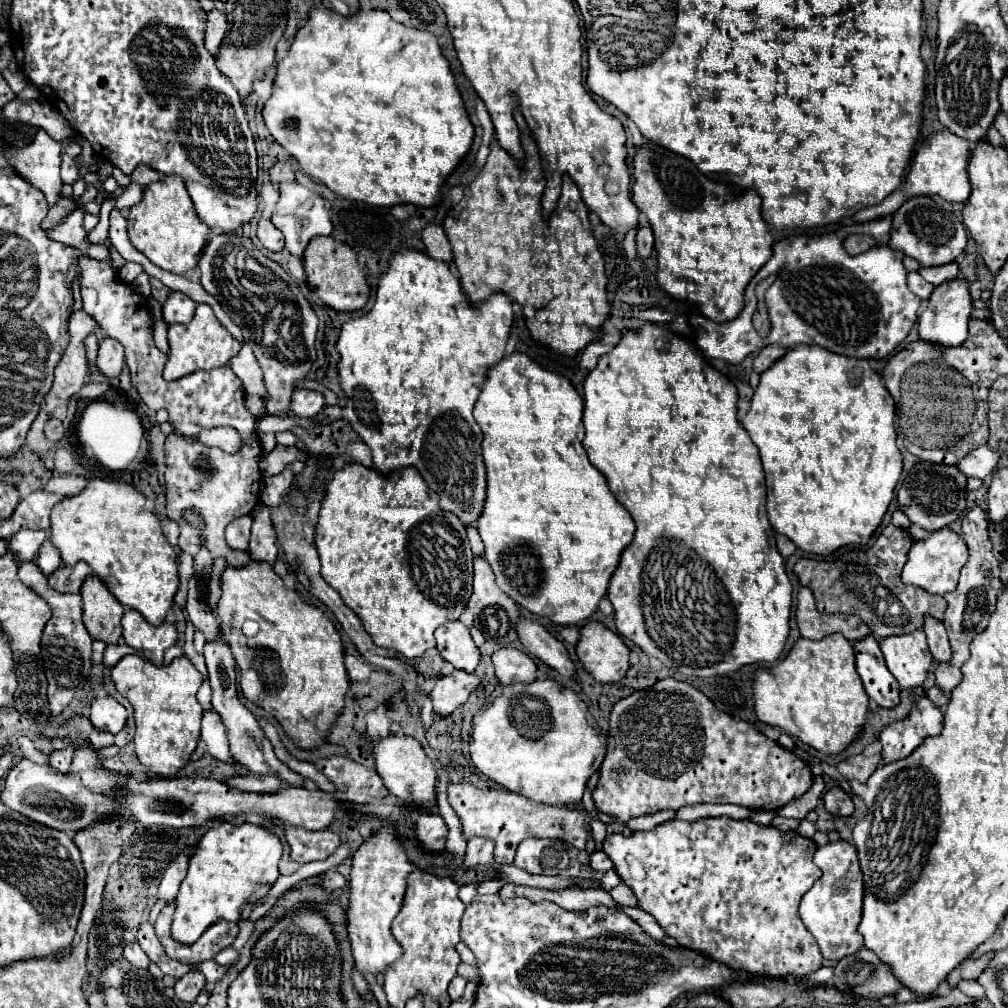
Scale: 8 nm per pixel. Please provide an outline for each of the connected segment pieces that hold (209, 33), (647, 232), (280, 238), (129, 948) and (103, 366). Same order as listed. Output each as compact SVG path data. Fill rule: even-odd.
M212 9L208 11L208 19L206 19L206 49L216 55L220 41L226 33L226 15L220 9Z
M648 223L638 229L638 233L636 233L636 247L638 247L638 257L640 259L646 259L652 253L654 237L652 237L652 229L650 229Z
M260 219L256 233L258 233L260 243L262 243L266 249L270 249L270 251L274 251L274 253L284 249L284 235L282 235L280 229L274 227L274 223L272 223L270 219Z
M136 941L130 943L130 945L126 945L126 949L124 949L124 959L126 959L130 965L142 967L142 969L146 969L146 967L150 965L150 959L144 955L144 951L140 949L140 945L138 945Z
M104 339L100 341L100 351L96 359L98 369L108 377L118 377L124 365L124 349L116 339Z

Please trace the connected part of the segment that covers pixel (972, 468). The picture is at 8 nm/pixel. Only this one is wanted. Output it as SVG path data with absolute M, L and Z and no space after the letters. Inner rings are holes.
M986 445L978 447L976 451L970 451L964 459L960 459L960 463L956 463L956 467L960 467L960 471L964 471L964 475L976 477L976 479L986 479L998 465L1000 455L992 449L988 449Z

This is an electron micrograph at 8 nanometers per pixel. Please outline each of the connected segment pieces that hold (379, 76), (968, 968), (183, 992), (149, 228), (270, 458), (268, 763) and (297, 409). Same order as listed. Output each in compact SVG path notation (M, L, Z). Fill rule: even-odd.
M312 9L308 15L308 21L302 29L298 29L288 55L278 61L276 67L276 79L274 79L274 91L272 97L264 105L264 121L276 143L280 143L300 165L300 169L322 181L330 191L354 199L354 201L364 201L368 205L378 205L378 207L392 207L398 203L414 203L420 207L432 207L434 203L440 201L440 187L446 181L446 177L452 173L452 169L460 163L460 159L468 153L474 137L472 123L466 115L462 97L456 89L454 75L450 71L448 59L442 55L438 47L438 39L428 33L428 31L418 31L412 27L406 27L398 21L394 21L386 11L382 9L370 9L370 11L358 11L354 15L340 15L332 9Z
M988 953L988 955L984 955L984 957L980 957L980 959L972 959L972 961L966 961L966 963L960 963L956 969L954 969L954 973L952 975L948 975L948 983L950 985L956 985L956 981L962 981L962 979L976 979L982 971L984 971L984 967L988 965L988 961L992 959L992 955L994 953ZM956 977L956 981L952 983L952 979Z
M190 971L184 977L180 977L174 985L174 993L180 1001L184 1003L192 1003L196 999L196 995L202 991L202 987L206 985L206 979L202 973L198 971Z
M162 177L160 181L144 187L142 201L136 203L128 213L128 235L132 245L154 265L176 275L184 275L198 265L208 233L210 229L198 219L192 199L180 177Z
M276 445L268 455L262 457L260 461L260 471L264 477L272 477L272 475L278 475L282 473L284 465L296 461L302 457L302 451L296 449L296 447L282 447L282 445Z
M222 637L214 643L206 643L204 657L206 657L206 667L208 667L208 675L210 675L210 685L212 685L212 705L220 713L224 725L228 727L230 753L234 755L234 759L240 761L242 765L246 765L250 769L250 773L254 773L254 775L276 775L282 781L288 781L290 785L302 787L302 781L304 781L302 775L290 771L282 761L278 761L270 741L266 739L262 727L258 725L256 717L240 703L238 691L236 691L236 661L230 653L228 643Z
M296 389L292 395L292 403L290 403L290 411L296 417L316 417L324 407L324 397L316 391L308 391L308 389Z

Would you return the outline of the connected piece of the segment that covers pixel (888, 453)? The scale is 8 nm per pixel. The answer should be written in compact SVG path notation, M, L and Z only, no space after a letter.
M800 345L800 347L790 349L770 369L766 369L760 375L760 383L758 383L754 397L752 397L752 407L746 413L746 417L742 419L742 425L748 431L752 443L760 451L760 459L764 465L764 475L766 475L766 491L768 491L766 511L768 511L768 517L770 517L774 531L792 539L796 543L796 547L800 547L802 551L816 553L816 555L828 555L842 545L866 545L870 535L882 523L884 513L888 511L888 505L894 497L894 487L896 487L896 483L900 479L900 471L902 471L902 455L900 455L900 449L896 447L895 417L894 399L890 397L888 389L884 387L882 377L870 367L870 363L866 359L842 357L842 355L836 355L836 353L822 349L822 347Z

